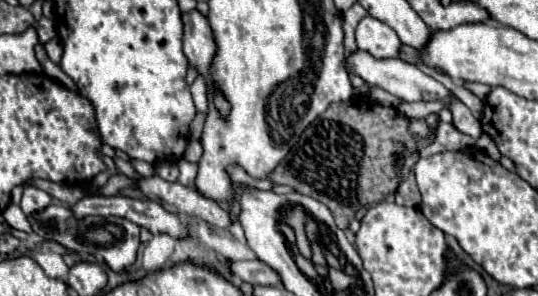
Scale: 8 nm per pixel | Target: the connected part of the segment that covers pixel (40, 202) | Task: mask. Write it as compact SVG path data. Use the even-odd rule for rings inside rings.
M25 184L25 186L23 186L21 210L23 210L25 214L31 214L31 212L37 212L37 210L43 210L43 208L49 206L51 202L53 202L53 198L51 198L47 192L43 192L43 190L39 190L39 188L31 186L31 184Z

